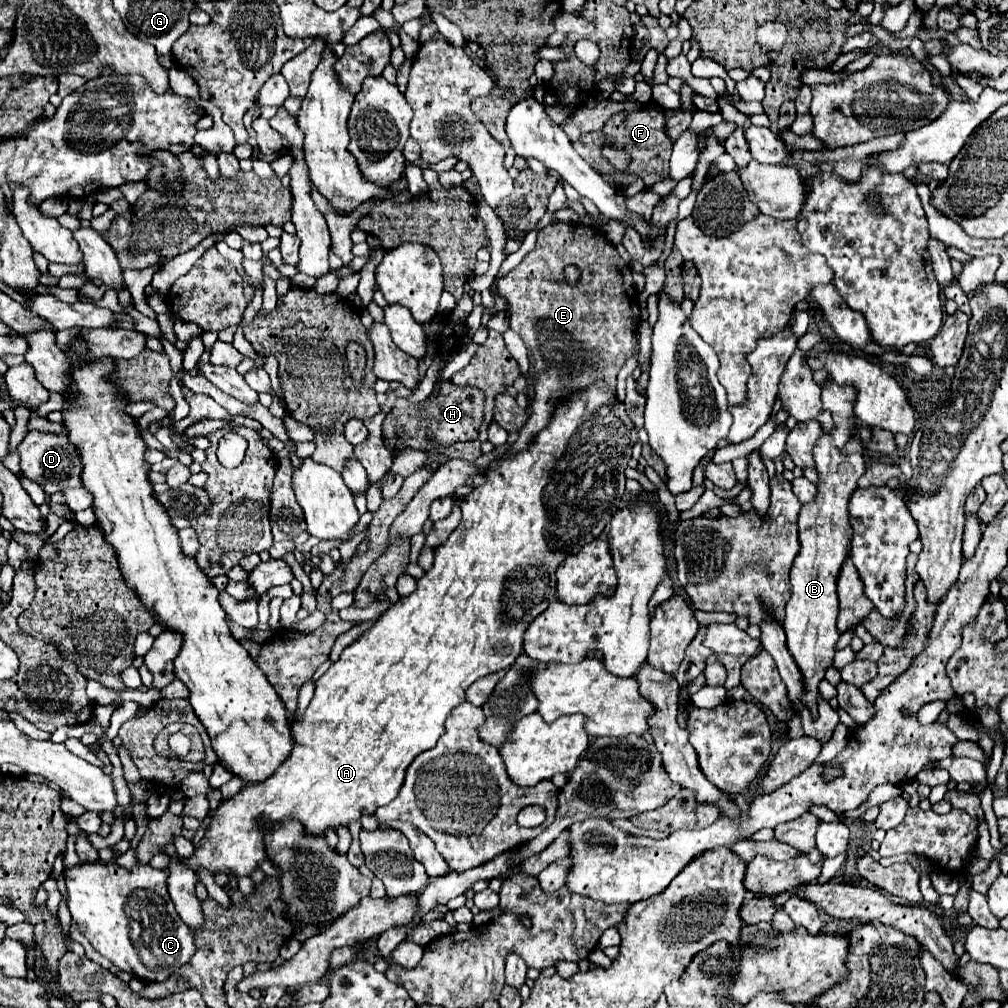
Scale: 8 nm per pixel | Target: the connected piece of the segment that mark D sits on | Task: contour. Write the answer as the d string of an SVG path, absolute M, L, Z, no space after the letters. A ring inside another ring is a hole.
M30 431L24 441L18 445L20 453L20 465L28 479L34 479L46 495L52 495L56 491L62 491L66 487L82 487L80 475L82 475L82 463L76 447L70 443L68 433L44 433L44 431Z

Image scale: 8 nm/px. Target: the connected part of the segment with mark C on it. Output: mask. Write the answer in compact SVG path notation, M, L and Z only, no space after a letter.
M82 863L66 871L66 889L68 889L68 909L72 919L78 923L80 933L90 941L90 945L106 959L112 961L120 971L132 973L134 977L160 983L174 975L188 959L194 955L194 933L188 931L188 925L176 915L174 903L166 891L166 869L154 869L150 865L134 865L134 869L122 869L116 863Z

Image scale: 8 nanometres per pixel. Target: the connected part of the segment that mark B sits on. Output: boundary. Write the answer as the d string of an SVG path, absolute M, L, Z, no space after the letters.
M824 383L822 385L822 403L824 409L832 413L834 429L830 433L822 433L816 441L812 455L814 455L814 469L818 473L818 493L812 503L802 505L798 515L798 539L800 551L790 569L790 599L784 607L784 631L786 643L792 659L800 667L804 695L802 705L808 707L812 719L816 719L818 707L818 683L824 679L826 671L832 665L836 653L836 617L838 617L838 595L836 595L836 581L844 561L850 557L850 539L852 529L848 525L848 499L852 491L858 487L858 479L864 475L864 455L858 453L844 453L842 447L856 437L856 415L854 415L854 401L856 389L852 385L838 385L838 383Z

